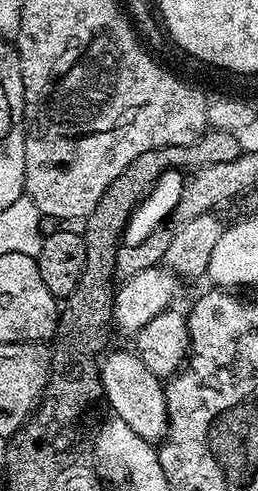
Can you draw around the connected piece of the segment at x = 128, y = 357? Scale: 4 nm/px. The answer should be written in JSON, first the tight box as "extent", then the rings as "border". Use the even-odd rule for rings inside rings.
{"extent":[101,352,170,443],"border":[[[129,352],[110,353],[107,357],[105,354],[101,358],[102,396],[105,404],[110,404],[110,409],[114,412],[111,414],[117,420],[128,423],[128,427],[132,427],[132,431],[136,431],[140,439],[151,443],[161,442],[170,425],[166,406],[166,390],[163,382],[156,375],[152,375],[148,367],[144,367],[137,352]]]}

